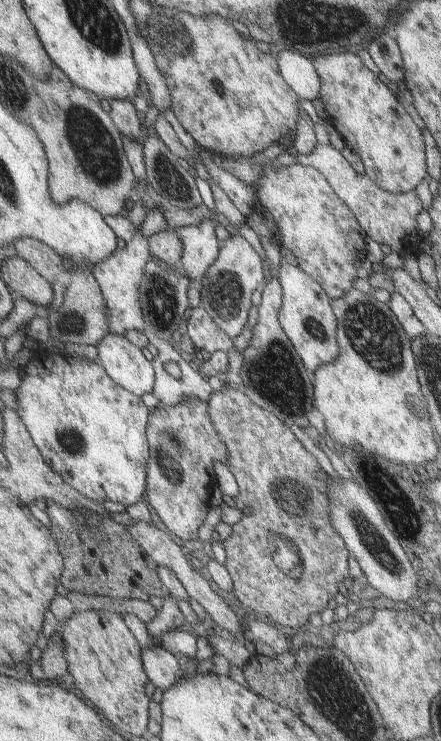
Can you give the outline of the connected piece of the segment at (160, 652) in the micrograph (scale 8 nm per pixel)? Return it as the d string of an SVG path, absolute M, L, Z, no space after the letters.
M155 645L142 649L142 659L148 677L161 689L174 685L183 676L183 661L164 646Z

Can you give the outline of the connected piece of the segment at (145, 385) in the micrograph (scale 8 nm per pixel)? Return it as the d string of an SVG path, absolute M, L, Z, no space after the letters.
M107 335L97 346L98 362L123 388L143 396L156 385L154 364L124 335Z

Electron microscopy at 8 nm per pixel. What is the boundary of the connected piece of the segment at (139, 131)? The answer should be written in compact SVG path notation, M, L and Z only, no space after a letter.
M114 99L110 105L109 115L115 129L129 135L132 139L145 139L148 136L148 130L137 114L133 99Z

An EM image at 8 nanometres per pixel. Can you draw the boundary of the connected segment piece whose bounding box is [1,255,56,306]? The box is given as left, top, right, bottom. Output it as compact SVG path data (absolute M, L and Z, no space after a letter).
M20 256L6 257L1 264L3 278L19 298L48 306L55 298L53 284Z

